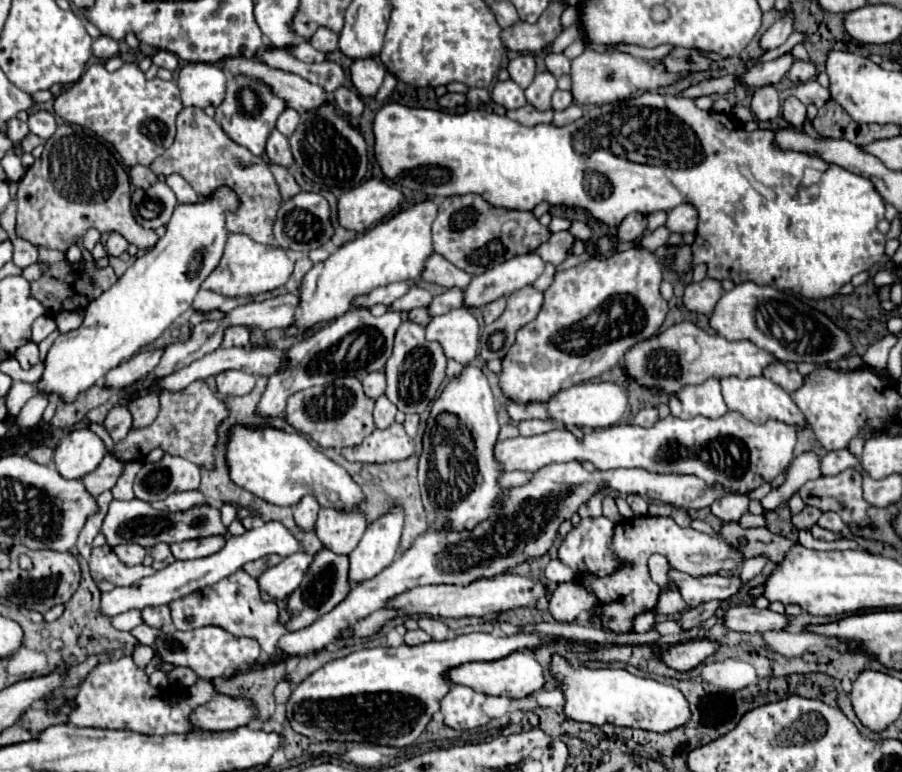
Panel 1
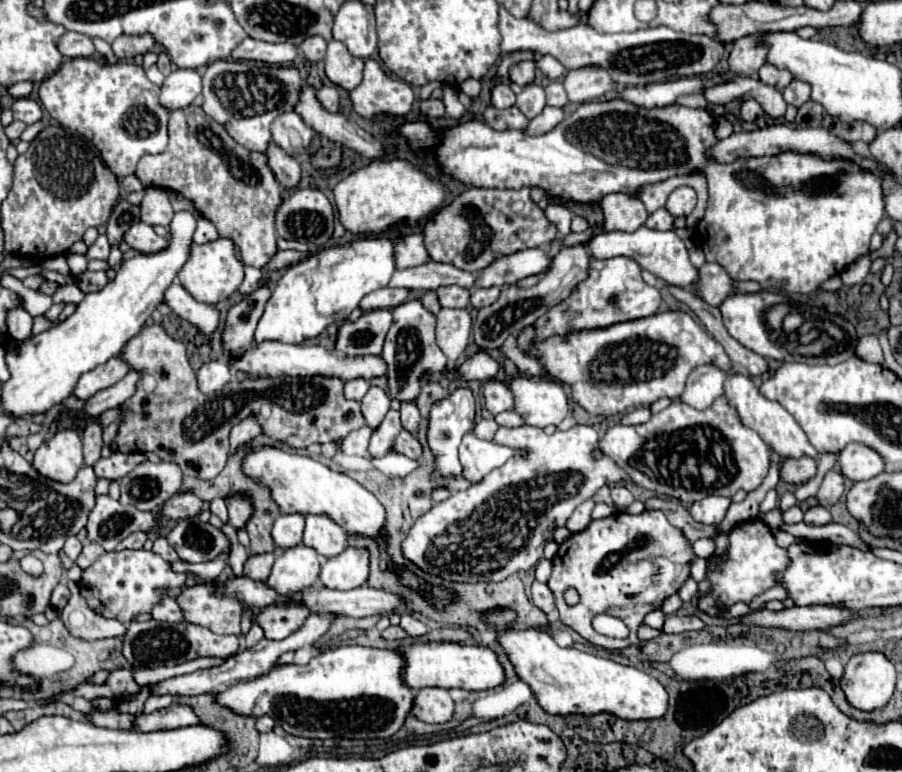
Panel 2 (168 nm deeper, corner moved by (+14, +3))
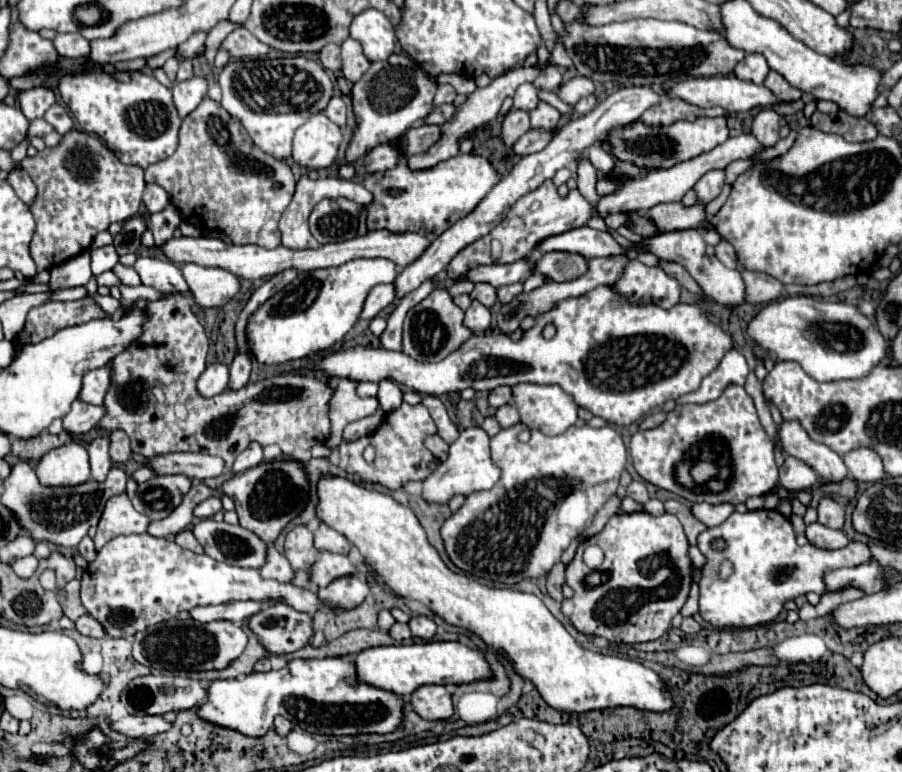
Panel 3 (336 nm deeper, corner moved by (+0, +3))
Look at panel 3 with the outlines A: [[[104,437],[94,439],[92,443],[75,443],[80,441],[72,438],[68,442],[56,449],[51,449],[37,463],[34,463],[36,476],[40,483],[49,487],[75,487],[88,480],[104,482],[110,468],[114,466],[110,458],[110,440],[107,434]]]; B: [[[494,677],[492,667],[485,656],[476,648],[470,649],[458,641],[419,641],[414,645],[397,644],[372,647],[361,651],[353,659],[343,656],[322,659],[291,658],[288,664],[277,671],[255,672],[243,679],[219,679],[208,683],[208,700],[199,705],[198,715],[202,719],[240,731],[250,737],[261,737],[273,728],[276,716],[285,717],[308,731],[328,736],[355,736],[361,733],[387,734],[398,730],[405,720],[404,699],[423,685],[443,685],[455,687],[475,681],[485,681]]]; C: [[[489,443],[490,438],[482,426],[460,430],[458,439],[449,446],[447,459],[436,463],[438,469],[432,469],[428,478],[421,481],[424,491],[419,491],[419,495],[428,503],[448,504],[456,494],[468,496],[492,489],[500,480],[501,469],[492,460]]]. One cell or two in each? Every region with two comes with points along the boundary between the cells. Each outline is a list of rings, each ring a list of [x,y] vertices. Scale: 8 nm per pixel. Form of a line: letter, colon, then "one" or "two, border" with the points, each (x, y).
A: two, border (86, 443), (88, 461), (91, 479)
B: two, border (353, 659), (356, 676), (361, 682), (367, 682), (391, 690), (402, 697)
C: one

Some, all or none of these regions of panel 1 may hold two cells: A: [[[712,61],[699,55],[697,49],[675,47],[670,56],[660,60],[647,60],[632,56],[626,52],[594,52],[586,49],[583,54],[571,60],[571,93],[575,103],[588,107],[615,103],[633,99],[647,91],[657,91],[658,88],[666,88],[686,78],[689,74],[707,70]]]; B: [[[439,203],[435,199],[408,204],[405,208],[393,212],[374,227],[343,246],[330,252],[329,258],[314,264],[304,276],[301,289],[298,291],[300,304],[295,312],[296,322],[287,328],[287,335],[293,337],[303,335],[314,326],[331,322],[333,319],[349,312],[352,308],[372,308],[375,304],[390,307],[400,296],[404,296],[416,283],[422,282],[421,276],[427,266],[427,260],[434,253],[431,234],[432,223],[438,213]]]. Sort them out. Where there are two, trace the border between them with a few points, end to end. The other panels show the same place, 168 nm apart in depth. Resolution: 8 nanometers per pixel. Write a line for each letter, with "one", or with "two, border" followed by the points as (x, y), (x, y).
A: two, border (659, 60), (670, 70), (687, 69), (691, 71)
B: two, border (416, 282), (396, 281), (369, 289), (353, 299), (352, 307)

